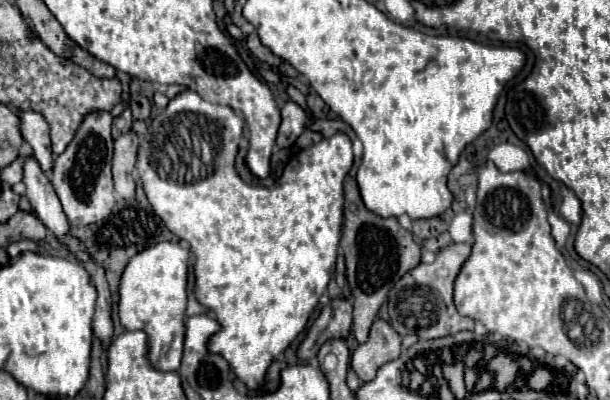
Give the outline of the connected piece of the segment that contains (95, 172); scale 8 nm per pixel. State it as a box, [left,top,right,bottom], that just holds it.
[52,111,116,225]

